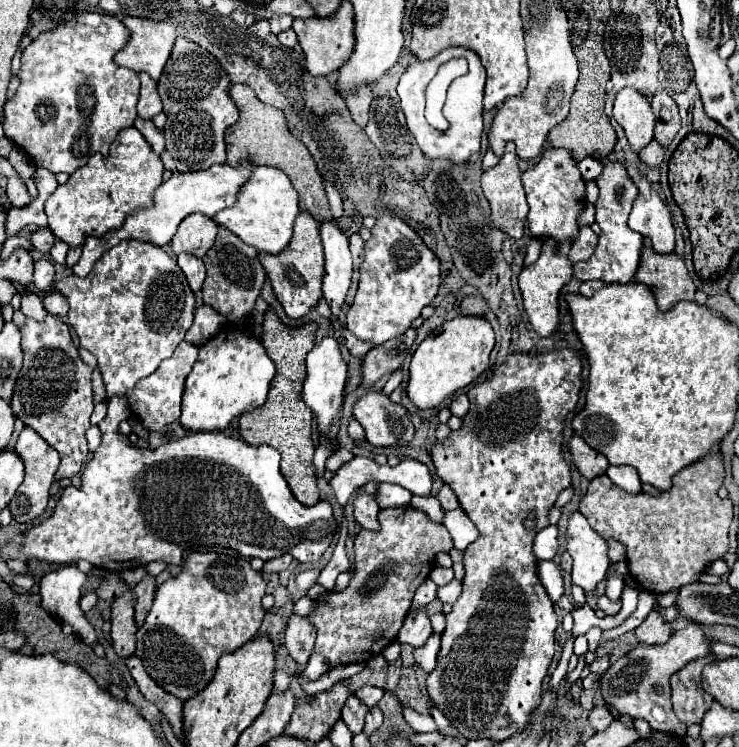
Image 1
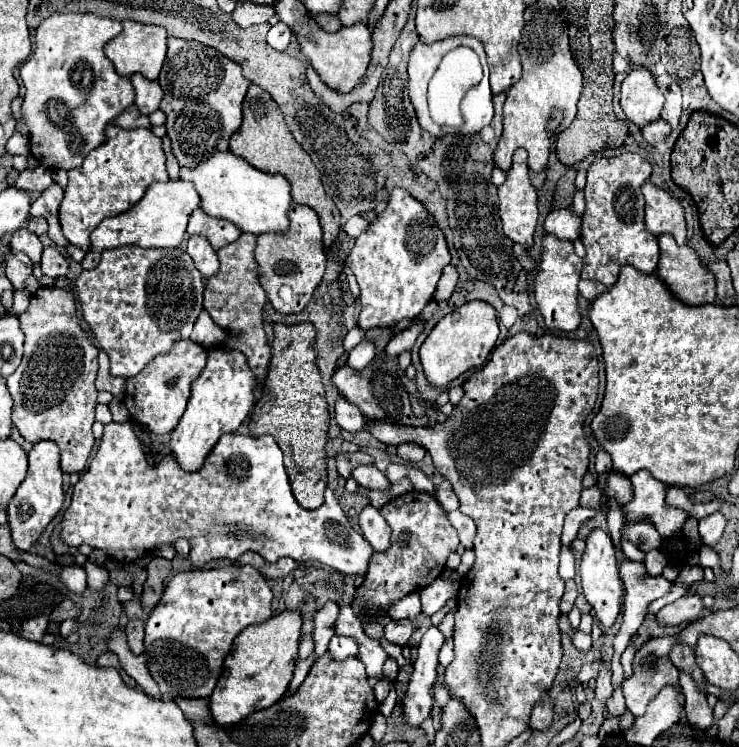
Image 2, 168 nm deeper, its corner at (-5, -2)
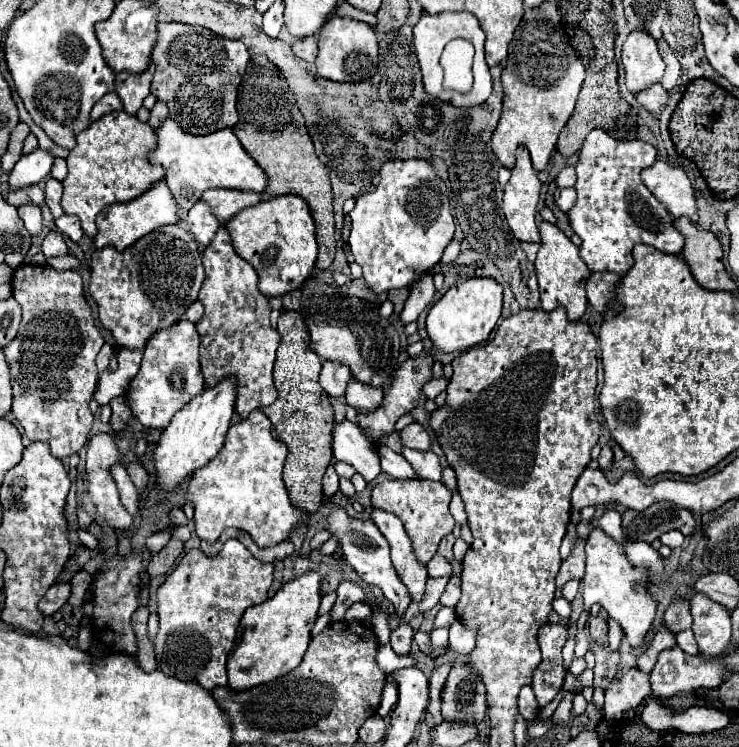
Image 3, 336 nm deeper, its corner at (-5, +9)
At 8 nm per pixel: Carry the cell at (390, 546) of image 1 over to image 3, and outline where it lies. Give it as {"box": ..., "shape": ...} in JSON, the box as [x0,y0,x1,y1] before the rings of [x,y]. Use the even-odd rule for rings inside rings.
{"box":[371,478,455,566],"shape":[[[421,478],[385,480],[373,488],[371,496],[371,504],[375,508],[383,508],[395,514],[403,522],[405,532],[413,544],[413,554],[421,566],[427,566],[427,562],[435,556],[441,538],[451,534],[455,528],[455,520],[449,512],[449,502],[451,502],[451,492],[441,482],[421,480]]]}

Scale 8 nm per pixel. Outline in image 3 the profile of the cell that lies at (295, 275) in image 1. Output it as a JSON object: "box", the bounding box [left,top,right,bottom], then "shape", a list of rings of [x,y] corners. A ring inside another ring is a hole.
{"box":[225,194,317,296],"shape":[[[287,194],[279,198],[263,198],[255,208],[239,212],[239,216],[225,226],[233,238],[237,254],[257,270],[259,290],[265,296],[283,296],[311,278],[317,260],[315,224],[309,204],[301,196]]]}

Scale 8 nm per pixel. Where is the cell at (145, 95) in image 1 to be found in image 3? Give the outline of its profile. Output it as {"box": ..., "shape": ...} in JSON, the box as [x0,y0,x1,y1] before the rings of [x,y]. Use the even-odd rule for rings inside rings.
{"box":[117,72,151,114],"shape":[[[119,72],[117,74],[117,92],[123,100],[127,114],[137,114],[143,106],[143,100],[151,92],[151,72]]]}

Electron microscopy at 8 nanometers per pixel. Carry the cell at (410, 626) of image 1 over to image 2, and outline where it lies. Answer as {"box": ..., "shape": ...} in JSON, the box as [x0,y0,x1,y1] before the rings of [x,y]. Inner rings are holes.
{"box":[399,627,445,727],"shape":[[[431,627],[421,643],[419,643],[419,653],[413,663],[413,673],[407,683],[405,695],[399,699],[403,707],[403,719],[405,725],[409,727],[419,727],[433,709],[433,697],[431,697],[431,687],[437,679],[437,653],[443,645],[445,637],[437,627]]]}

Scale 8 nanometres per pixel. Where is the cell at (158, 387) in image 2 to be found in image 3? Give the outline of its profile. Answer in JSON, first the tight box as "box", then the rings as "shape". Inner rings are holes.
{"box":[127,320,205,428],"shape":[[[181,320],[179,324],[159,330],[143,350],[143,360],[137,376],[127,388],[127,402],[133,410],[133,416],[147,428],[167,428],[171,418],[199,392],[203,392],[205,380],[199,364],[201,340],[195,324]]]}

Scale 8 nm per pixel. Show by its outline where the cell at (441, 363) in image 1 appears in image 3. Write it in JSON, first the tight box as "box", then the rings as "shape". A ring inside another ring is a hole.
{"box":[427,278,503,352],"shape":[[[469,278],[457,286],[451,286],[445,296],[435,302],[427,316],[427,334],[433,348],[441,352],[463,352],[487,342],[501,316],[503,288],[491,278]]]}

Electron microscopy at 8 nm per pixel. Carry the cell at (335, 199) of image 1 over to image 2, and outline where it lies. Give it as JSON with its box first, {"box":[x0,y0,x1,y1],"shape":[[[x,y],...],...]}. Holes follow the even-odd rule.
{"box":[343,216,369,238],"shape":[[[353,216],[346,222],[343,228],[349,236],[357,238],[365,229],[367,229],[367,225],[369,225],[368,220],[365,220],[360,216]]]}

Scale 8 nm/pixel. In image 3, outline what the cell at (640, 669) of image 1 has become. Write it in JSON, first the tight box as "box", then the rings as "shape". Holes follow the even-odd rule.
{"box":[605,668,651,720],"shape":[[[631,668],[621,680],[613,680],[605,690],[605,718],[621,720],[625,710],[631,710],[651,696],[649,674]]]}

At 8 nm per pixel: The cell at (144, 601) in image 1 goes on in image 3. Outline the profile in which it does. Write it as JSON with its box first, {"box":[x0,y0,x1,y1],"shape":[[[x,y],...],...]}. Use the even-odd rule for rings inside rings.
{"box":[147,540,183,576],"shape":[[[169,540],[169,544],[167,544],[159,554],[155,554],[155,556],[149,560],[149,564],[147,564],[149,576],[167,574],[167,572],[173,568],[173,564],[175,564],[175,560],[179,558],[181,552],[183,552],[183,542],[179,542],[179,540]]]}

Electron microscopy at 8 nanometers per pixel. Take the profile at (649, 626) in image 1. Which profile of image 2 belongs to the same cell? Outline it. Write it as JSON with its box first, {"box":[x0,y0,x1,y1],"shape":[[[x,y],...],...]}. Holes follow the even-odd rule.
{"box":[657,593,703,627],"shape":[[[693,593],[693,595],[687,595],[687,597],[681,597],[669,605],[665,605],[659,613],[657,613],[657,623],[661,627],[675,627],[675,625],[681,625],[685,621],[693,621],[697,617],[701,617],[703,613],[703,601],[701,601],[701,595],[699,593]]]}

